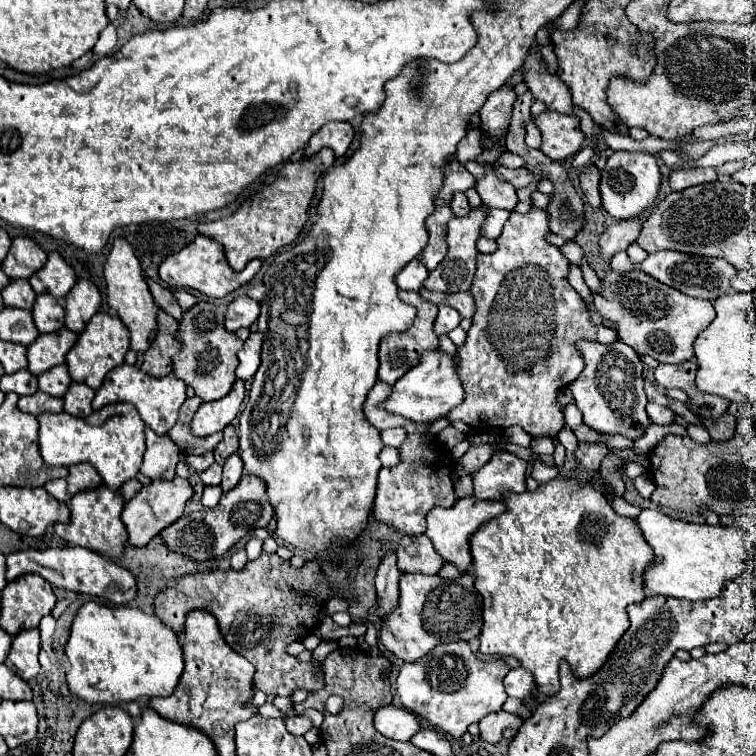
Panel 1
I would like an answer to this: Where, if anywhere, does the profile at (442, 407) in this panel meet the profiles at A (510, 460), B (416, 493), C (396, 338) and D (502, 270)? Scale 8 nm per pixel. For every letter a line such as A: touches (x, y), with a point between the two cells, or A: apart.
A: apart
B: touches (398, 414)
C: touches (414, 367)
D: touches (461, 386)

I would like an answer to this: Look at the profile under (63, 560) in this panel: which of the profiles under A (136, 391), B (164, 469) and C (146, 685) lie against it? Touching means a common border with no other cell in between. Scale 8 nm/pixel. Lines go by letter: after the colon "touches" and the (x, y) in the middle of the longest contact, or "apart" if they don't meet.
A: apart
B: apart
C: touches (117, 604)

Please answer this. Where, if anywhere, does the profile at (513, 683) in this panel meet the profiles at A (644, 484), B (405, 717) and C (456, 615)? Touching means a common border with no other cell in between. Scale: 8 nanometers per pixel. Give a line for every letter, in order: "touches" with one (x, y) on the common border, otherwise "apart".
A: apart
B: apart
C: apart

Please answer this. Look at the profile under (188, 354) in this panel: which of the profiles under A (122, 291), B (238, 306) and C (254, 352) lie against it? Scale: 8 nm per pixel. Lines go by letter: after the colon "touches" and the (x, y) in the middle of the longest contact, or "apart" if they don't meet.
A: apart
B: touches (224, 325)
C: touches (238, 360)

